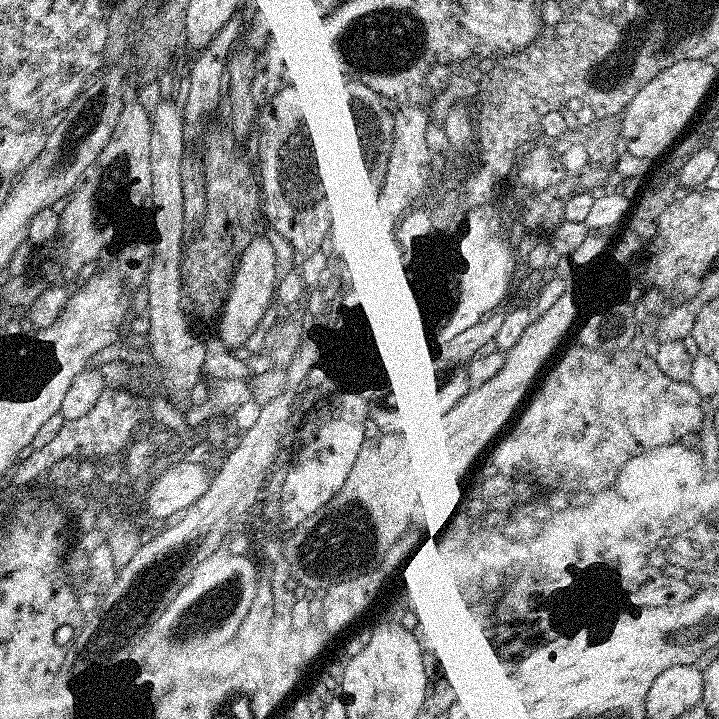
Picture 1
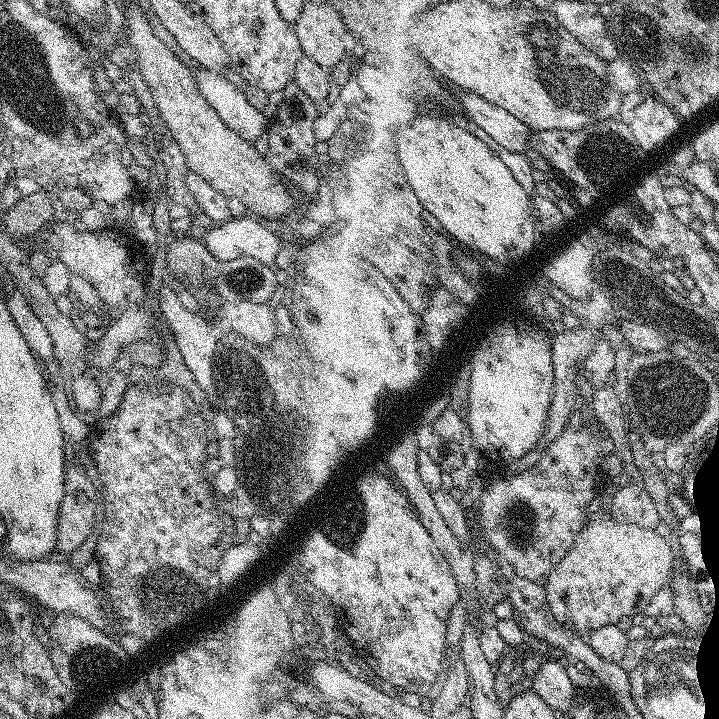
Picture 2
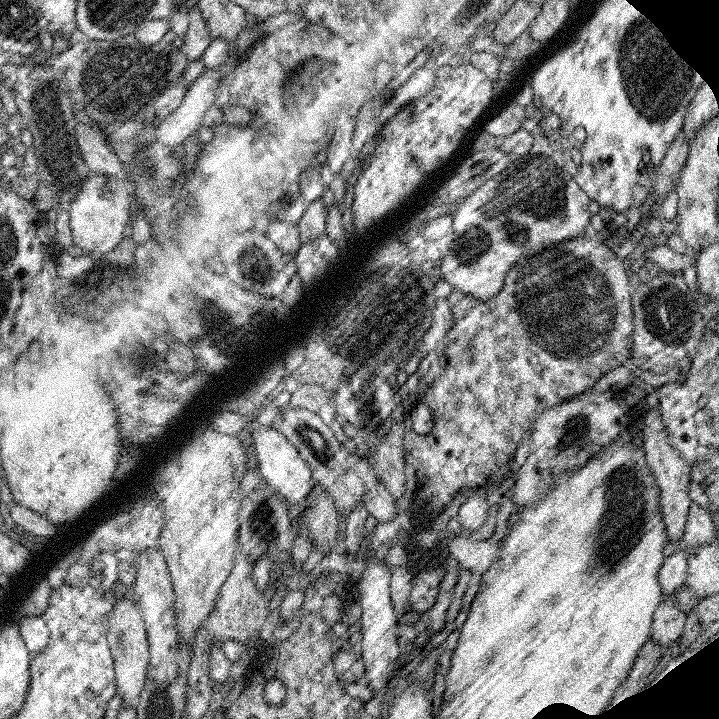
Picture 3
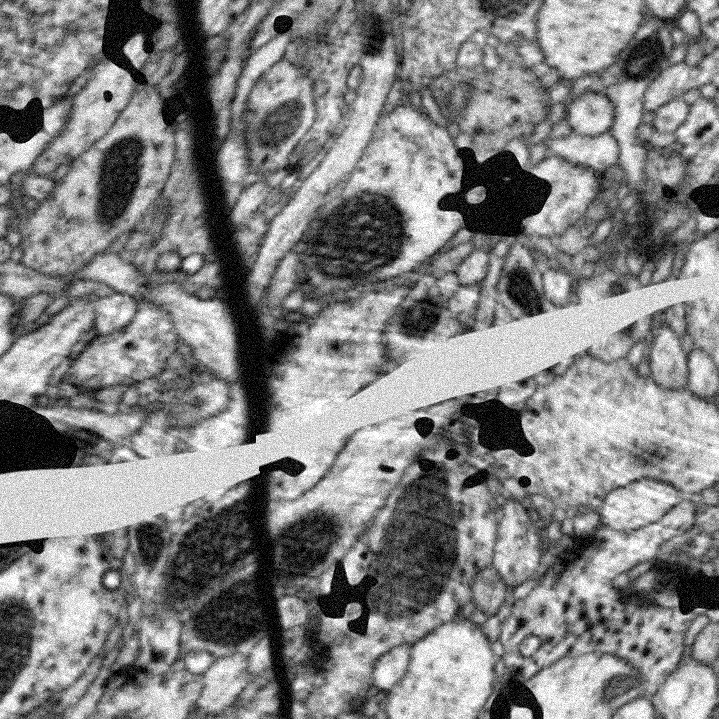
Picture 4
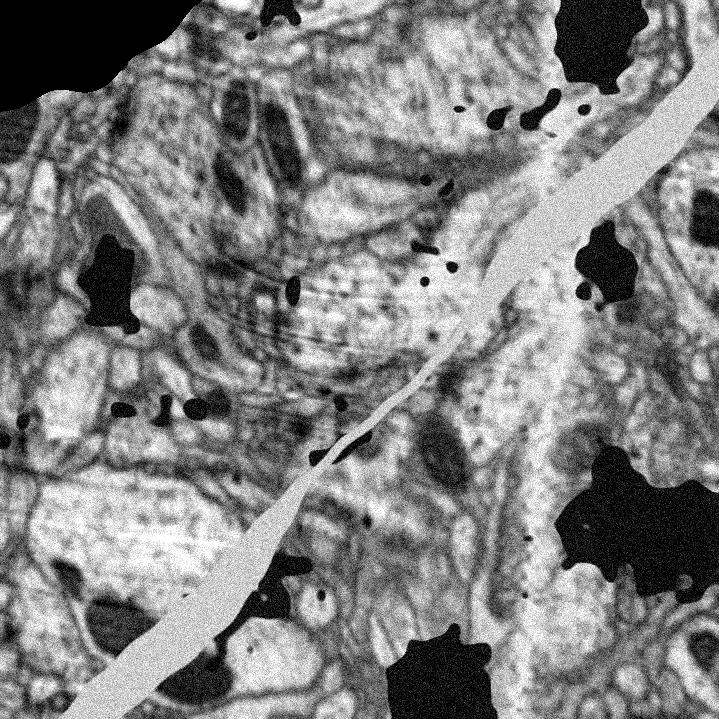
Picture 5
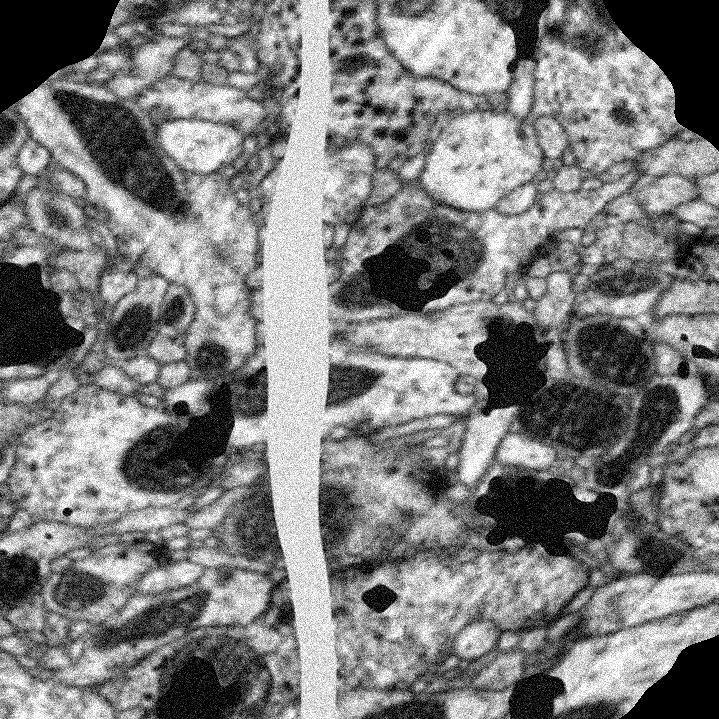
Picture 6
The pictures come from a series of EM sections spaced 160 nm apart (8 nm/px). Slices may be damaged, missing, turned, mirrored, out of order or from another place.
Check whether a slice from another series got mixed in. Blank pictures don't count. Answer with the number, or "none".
5

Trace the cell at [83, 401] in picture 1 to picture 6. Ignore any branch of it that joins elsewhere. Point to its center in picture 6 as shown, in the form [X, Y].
[475, 640]

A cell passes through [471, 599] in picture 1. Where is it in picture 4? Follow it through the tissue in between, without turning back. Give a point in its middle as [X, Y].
[490, 593]

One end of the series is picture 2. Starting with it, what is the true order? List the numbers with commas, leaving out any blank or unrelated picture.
2, 3, 6, 4, 1

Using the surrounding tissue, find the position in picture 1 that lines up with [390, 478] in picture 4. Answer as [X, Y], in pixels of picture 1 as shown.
[383, 520]

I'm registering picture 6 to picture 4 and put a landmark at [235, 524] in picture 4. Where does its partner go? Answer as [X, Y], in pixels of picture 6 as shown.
[558, 424]

